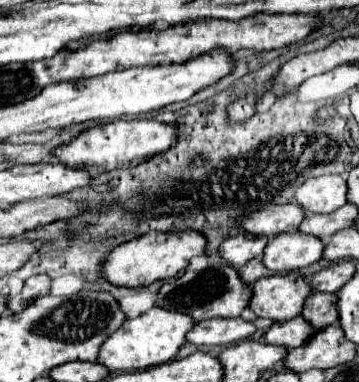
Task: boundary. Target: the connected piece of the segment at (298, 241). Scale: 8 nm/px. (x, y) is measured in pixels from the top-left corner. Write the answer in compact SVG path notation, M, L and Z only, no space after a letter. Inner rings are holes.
M301 231L275 235L263 253L263 263L275 273L303 269L323 257L323 241Z

